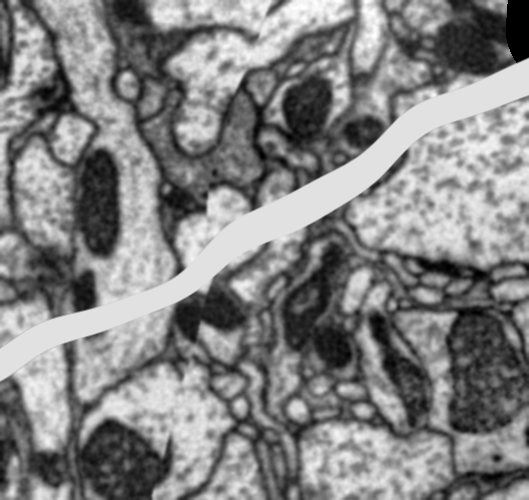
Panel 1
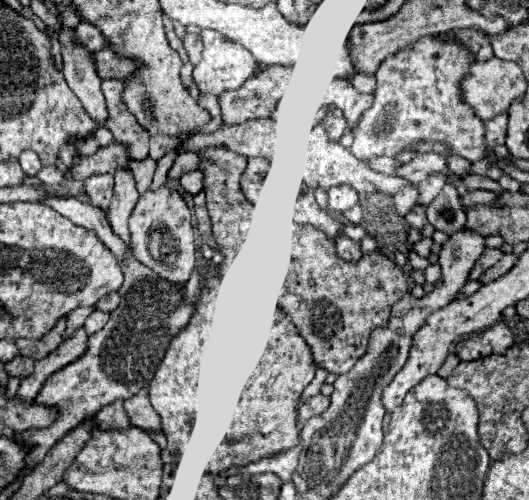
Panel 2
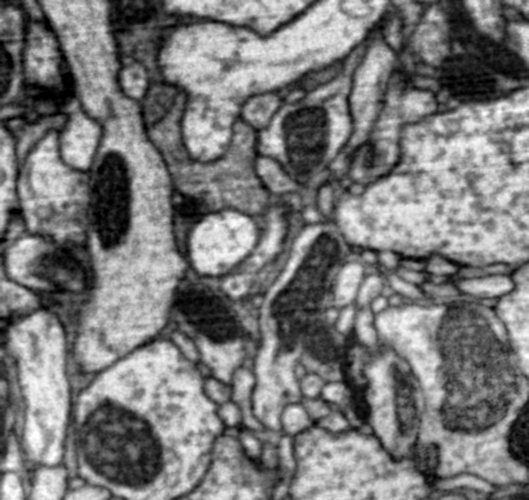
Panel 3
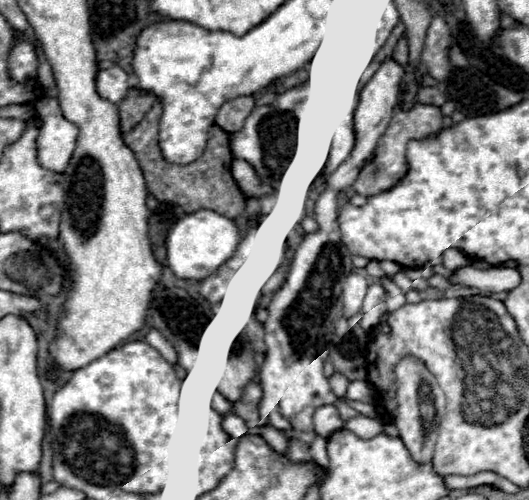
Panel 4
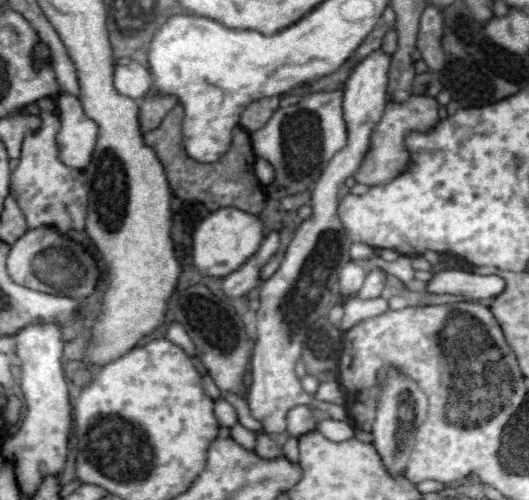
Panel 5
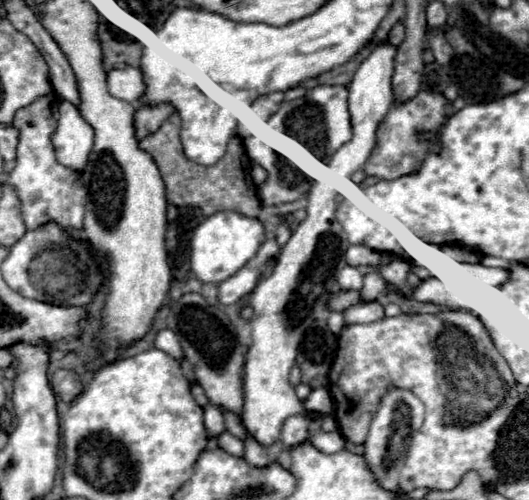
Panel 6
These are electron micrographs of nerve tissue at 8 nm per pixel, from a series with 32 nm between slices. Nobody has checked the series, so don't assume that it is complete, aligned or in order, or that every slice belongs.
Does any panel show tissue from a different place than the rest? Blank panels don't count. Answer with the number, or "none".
2

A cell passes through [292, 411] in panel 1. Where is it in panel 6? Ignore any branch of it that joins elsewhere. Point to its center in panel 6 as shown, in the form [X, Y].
[294, 431]

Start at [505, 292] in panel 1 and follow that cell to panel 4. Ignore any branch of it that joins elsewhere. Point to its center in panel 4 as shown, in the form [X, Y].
[504, 280]

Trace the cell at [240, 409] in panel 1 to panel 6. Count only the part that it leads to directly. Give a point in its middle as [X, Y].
[215, 421]

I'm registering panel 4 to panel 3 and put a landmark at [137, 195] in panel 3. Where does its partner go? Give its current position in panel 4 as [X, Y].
[112, 197]

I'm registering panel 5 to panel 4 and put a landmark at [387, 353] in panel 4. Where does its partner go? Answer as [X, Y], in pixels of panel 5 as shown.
[365, 356]

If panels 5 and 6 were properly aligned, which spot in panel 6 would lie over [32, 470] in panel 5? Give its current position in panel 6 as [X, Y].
[19, 485]

